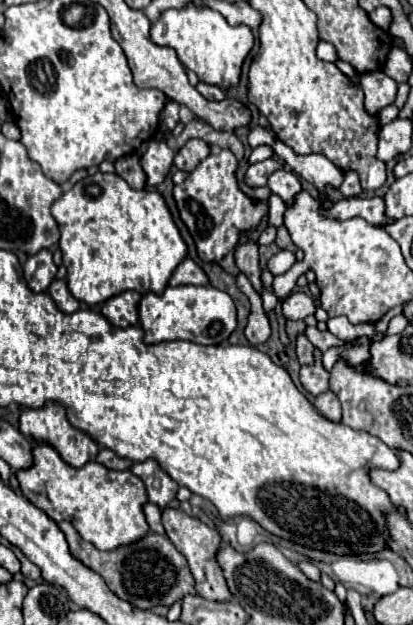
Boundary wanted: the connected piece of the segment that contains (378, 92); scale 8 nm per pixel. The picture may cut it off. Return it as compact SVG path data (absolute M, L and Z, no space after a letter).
M381 70L367 72L367 74L361 74L359 80L361 80L361 90L365 92L365 110L369 114L375 116L379 110L395 102L397 82L391 80L385 72Z

